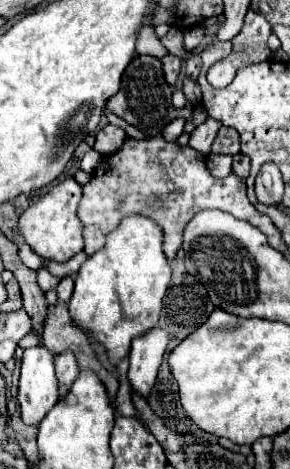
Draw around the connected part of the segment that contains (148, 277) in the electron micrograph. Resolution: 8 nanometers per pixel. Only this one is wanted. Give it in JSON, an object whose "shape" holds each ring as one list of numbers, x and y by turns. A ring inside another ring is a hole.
{"shape":[[127,216,107,236,105,248,89,256,75,276,75,290,69,300,69,316,73,318,73,324,79,330,93,334,93,338,105,348,107,358,111,360,113,366,117,366,129,354,133,338,155,328,159,322,159,314,163,308,163,296,171,280,171,268,169,268,169,262,165,260,161,242,163,242,163,232,161,228,157,228,157,224,153,224,153,220,145,216]]}

